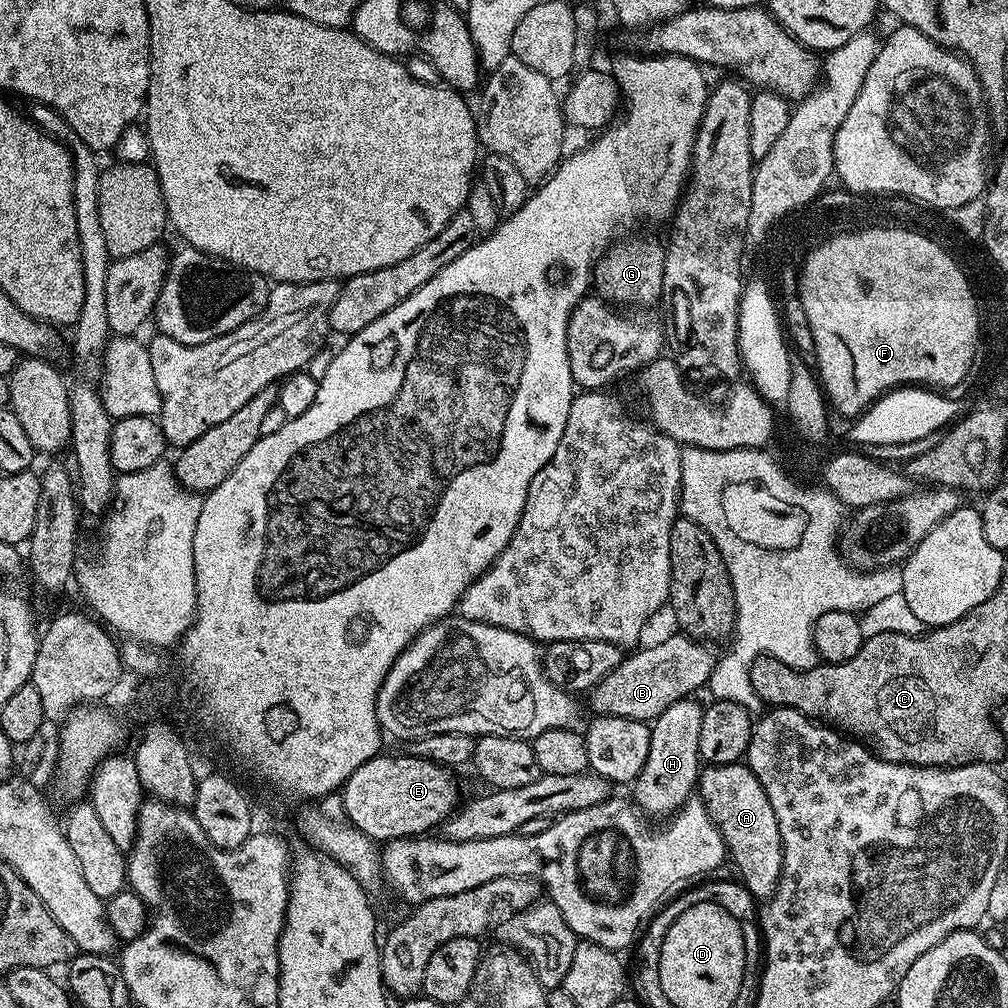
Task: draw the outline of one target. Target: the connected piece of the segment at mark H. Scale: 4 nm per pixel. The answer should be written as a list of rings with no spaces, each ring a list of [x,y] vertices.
[[[696,698],[679,700],[674,706],[666,706],[658,718],[651,721],[650,754],[646,754],[646,766],[634,781],[634,803],[645,817],[667,818],[676,815],[684,803],[693,799],[702,771],[698,738],[702,734],[702,716],[705,705]]]

